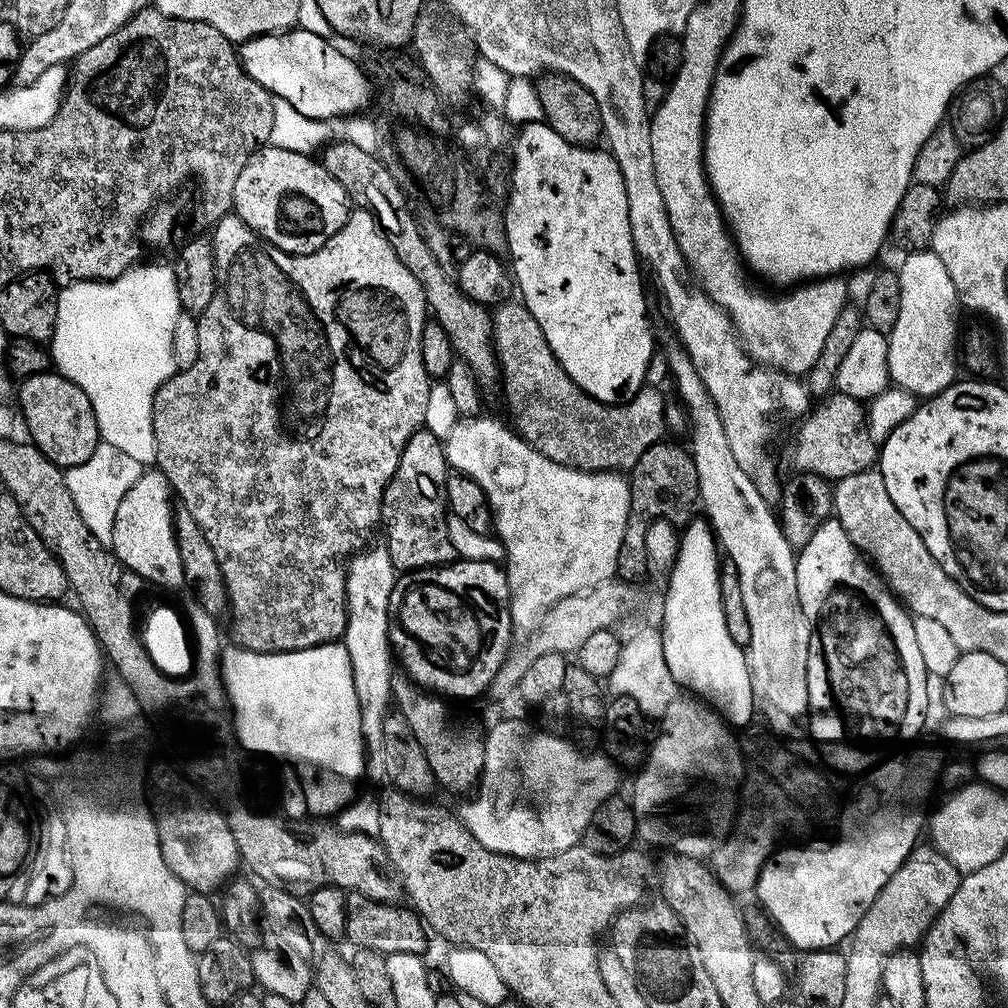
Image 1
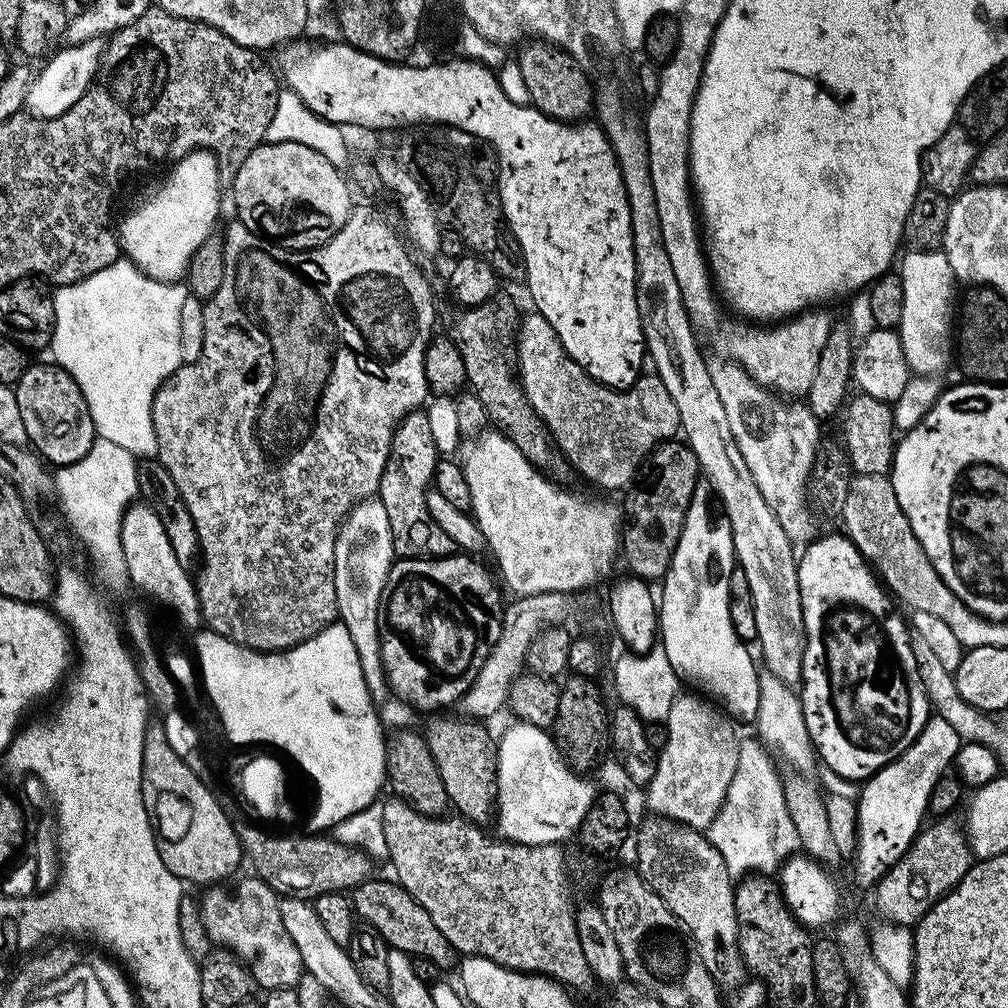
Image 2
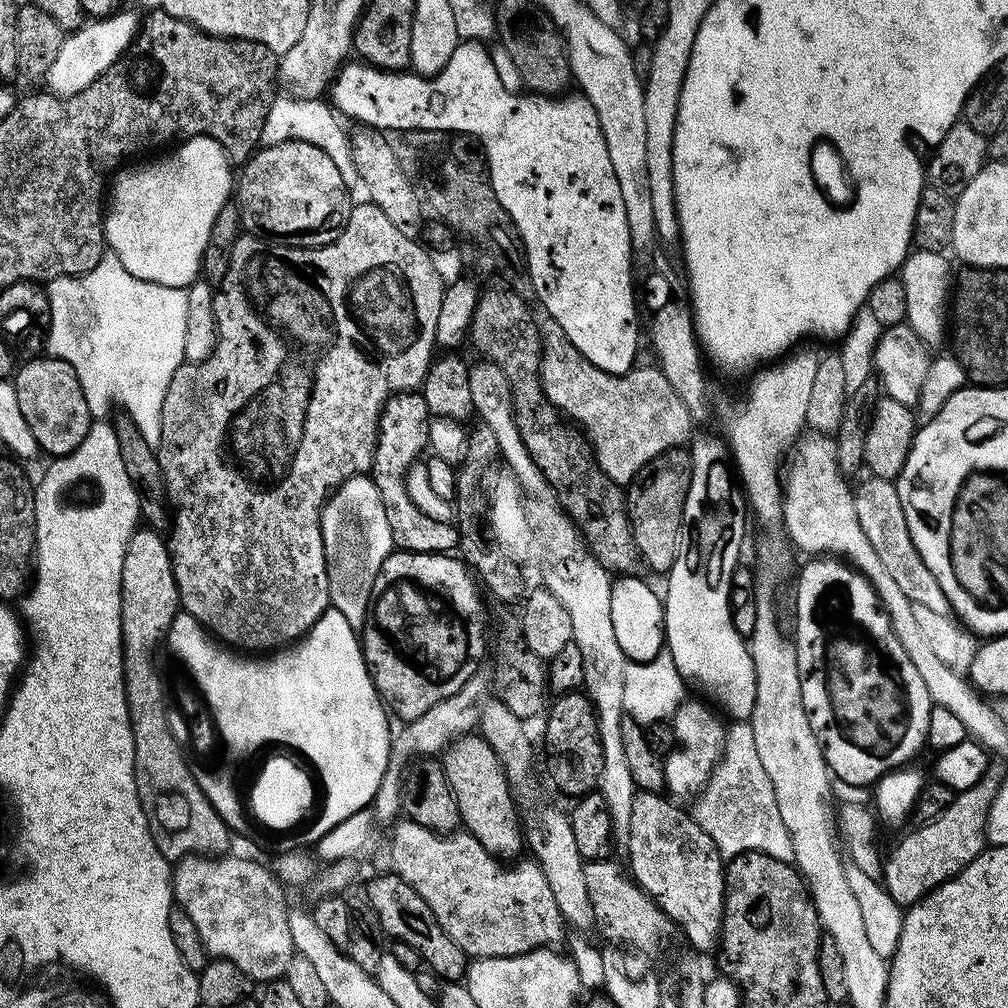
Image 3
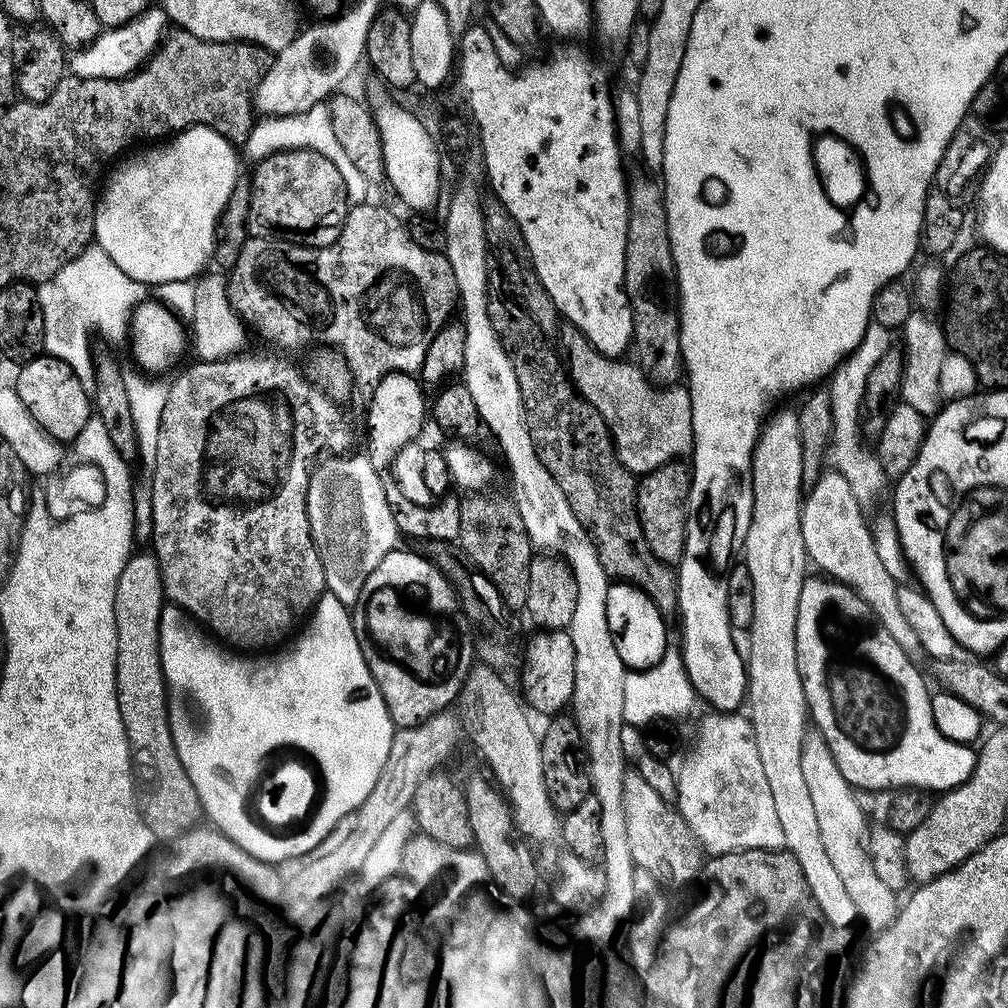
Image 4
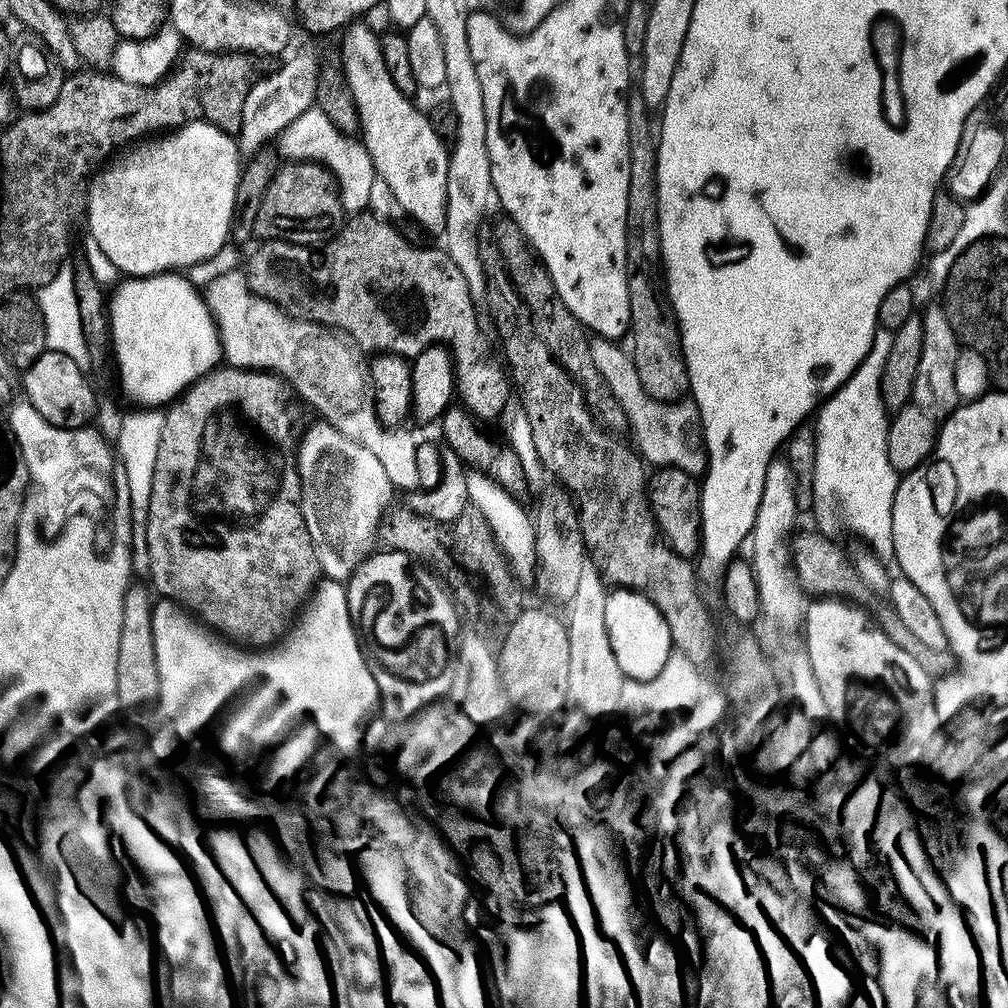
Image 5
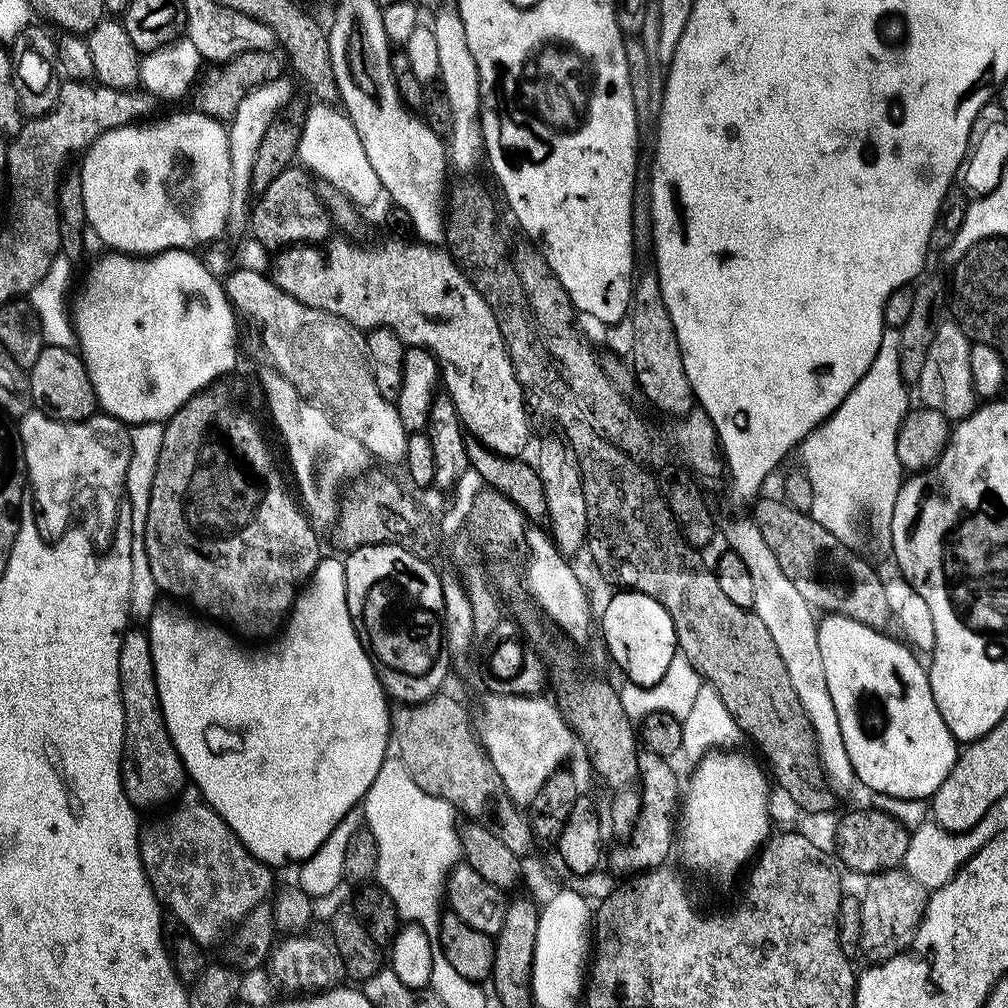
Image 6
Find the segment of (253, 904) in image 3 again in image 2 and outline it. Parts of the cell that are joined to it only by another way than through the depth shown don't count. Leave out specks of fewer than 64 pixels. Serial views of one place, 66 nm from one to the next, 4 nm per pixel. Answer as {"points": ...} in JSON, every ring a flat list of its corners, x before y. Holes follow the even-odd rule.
{"points":[[248,874,245,880,237,884,223,882,211,885,205,896,199,897,202,910,202,922,206,922,206,934,210,934,213,945,228,948,249,968,250,974,256,979,257,985,265,991,277,988,294,988,305,969,296,944,284,928,280,914,280,898,276,890,255,874]]}

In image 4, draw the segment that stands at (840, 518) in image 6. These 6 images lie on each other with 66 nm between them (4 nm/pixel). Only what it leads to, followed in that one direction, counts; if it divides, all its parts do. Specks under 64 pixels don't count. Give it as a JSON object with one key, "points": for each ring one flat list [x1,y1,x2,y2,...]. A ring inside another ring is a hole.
{"points":[[871,321,867,326,866,334,863,335,862,342,833,372,828,384,832,413,834,414,832,438,829,440,828,462,835,471,840,472,850,482,855,491,855,497,862,504,868,504,868,501,878,495,888,483,888,477,883,466,881,466,879,455,866,446,868,445,867,441,861,434,861,419,866,380,868,380,868,375,874,370,874,366,880,361,880,358,892,346,890,336,892,336,891,329]]}

